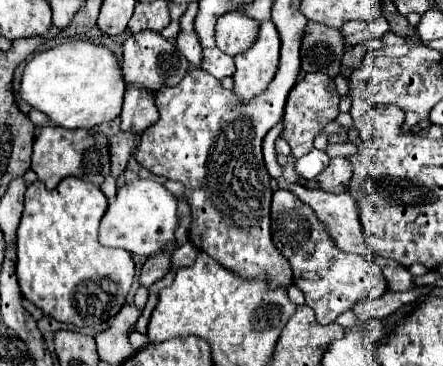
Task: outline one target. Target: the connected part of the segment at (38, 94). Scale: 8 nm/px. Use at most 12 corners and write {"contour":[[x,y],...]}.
{"contour":[[73,40],[27,62],[19,96],[61,128],[121,112],[113,52]]}

